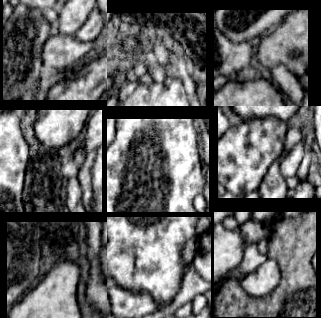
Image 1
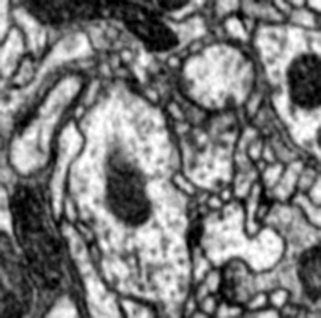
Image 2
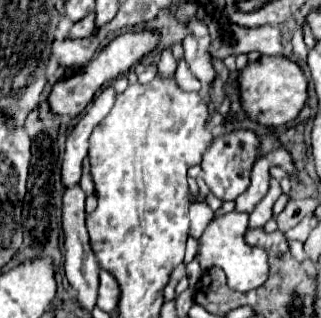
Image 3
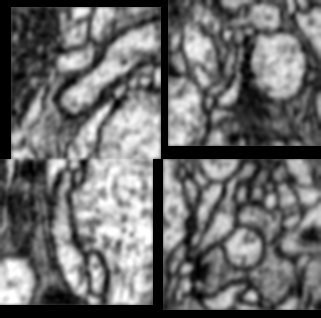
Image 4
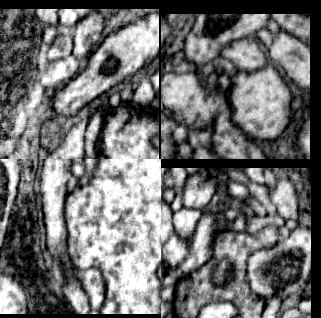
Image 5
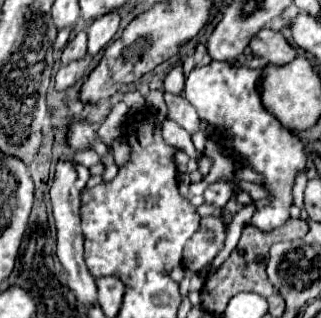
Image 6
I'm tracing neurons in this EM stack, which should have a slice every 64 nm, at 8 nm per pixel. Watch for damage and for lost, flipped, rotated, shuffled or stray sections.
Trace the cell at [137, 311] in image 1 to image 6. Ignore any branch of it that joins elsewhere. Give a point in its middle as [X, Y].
[110, 289]

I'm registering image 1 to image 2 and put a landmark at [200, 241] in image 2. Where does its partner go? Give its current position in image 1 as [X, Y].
[200, 259]

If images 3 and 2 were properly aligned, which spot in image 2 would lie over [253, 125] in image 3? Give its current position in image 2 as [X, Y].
[218, 114]

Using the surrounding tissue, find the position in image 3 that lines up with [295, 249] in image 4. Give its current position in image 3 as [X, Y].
[297, 271]

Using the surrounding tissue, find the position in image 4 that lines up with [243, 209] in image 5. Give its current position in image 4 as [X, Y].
[263, 183]

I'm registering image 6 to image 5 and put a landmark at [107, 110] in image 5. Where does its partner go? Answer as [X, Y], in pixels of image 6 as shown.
[123, 103]

